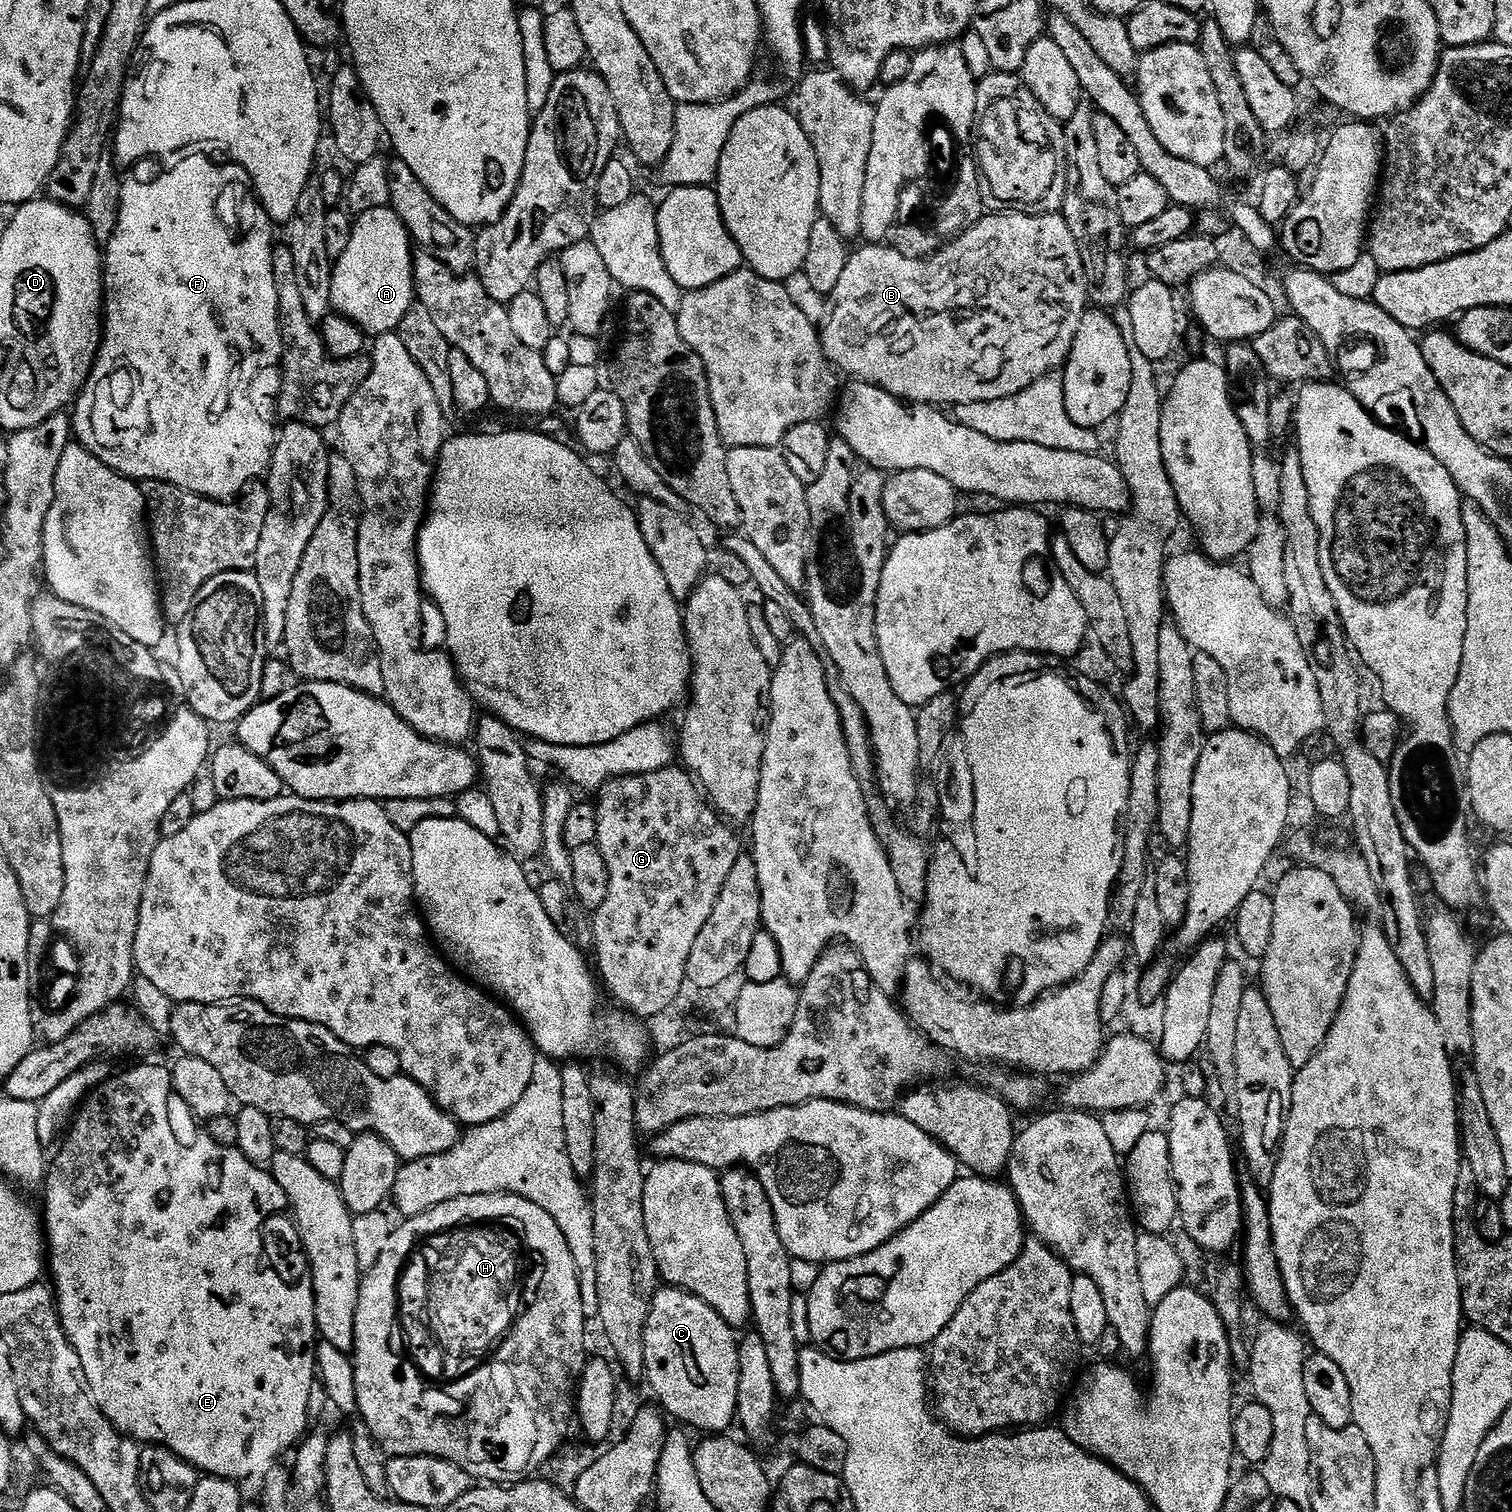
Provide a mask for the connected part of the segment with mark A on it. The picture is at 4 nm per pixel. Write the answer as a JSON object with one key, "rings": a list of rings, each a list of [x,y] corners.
{"rings":[[[387,206],[366,210],[355,217],[350,246],[334,262],[332,270],[332,306],[339,315],[357,324],[373,337],[396,332],[406,310],[416,300],[416,279],[412,273],[414,241],[402,218]]]}

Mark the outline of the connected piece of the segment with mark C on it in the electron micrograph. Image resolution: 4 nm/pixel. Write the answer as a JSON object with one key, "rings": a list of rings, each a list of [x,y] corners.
{"rings":[[[657,1287],[648,1321],[644,1324],[644,1370],[646,1384],[652,1387],[653,1394],[660,1399],[659,1407],[669,1417],[672,1415],[674,1419],[689,1424],[684,1425],[689,1429],[704,1432],[700,1434],[727,1433],[728,1427],[736,1420],[739,1349],[737,1333],[710,1305],[702,1302],[702,1298],[685,1292],[683,1288]]]}

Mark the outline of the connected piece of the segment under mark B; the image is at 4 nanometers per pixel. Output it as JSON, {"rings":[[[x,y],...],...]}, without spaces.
{"rings":[[[1021,212],[985,214],[973,228],[961,232],[951,242],[945,243],[940,251],[927,258],[903,257],[898,250],[880,242],[872,242],[864,247],[868,248],[860,248],[849,255],[842,278],[839,279],[833,292],[826,296],[824,319],[818,324],[822,350],[826,358],[832,363],[833,368],[843,375],[845,372],[846,375],[852,376],[848,378],[853,381],[878,386],[909,405],[975,406],[978,402],[994,402],[998,398],[1010,398],[1026,390],[1026,386],[1034,386],[1038,378],[1063,369],[1067,364],[1068,355],[1074,346],[1074,334],[1078,334],[1078,326],[1085,312],[1089,311],[1090,301],[1082,254],[1078,254],[1078,242],[1074,242],[1074,234],[1070,234],[1070,226],[1066,226],[1063,215],[1054,212],[1041,216],[1027,216]]]}

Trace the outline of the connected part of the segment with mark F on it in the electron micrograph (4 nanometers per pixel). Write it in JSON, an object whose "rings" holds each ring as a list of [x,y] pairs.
{"rings":[[[212,159],[208,164],[196,164],[194,168],[194,192],[192,200],[140,200],[142,188],[138,186],[138,176],[129,178],[125,175],[122,180],[122,198],[118,226],[114,234],[106,242],[102,267],[104,270],[104,302],[102,305],[102,339],[100,348],[96,351],[96,361],[92,373],[80,395],[74,401],[70,412],[72,431],[75,443],[83,446],[94,458],[98,458],[118,474],[127,476],[137,482],[157,480],[178,486],[182,490],[190,490],[207,500],[231,501],[239,497],[249,486],[257,483],[267,473],[272,464],[272,452],[276,449],[278,435],[278,413],[276,400],[280,396],[280,374],[284,362],[284,343],[280,333],[280,307],[278,306],[278,290],[274,282],[274,266],[272,249],[274,241],[274,225],[268,215],[257,217],[257,232],[254,232],[242,246],[244,250],[232,248],[228,250],[228,236],[220,228],[214,218],[212,202],[216,194],[224,190],[224,184],[234,178],[244,178],[246,169],[235,162],[220,164]]]}

